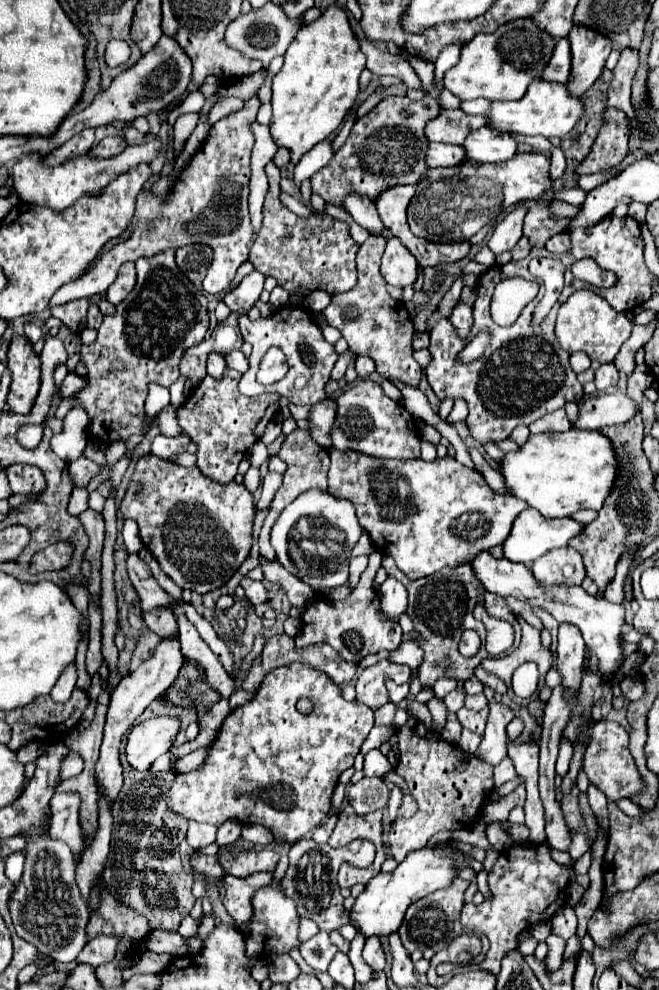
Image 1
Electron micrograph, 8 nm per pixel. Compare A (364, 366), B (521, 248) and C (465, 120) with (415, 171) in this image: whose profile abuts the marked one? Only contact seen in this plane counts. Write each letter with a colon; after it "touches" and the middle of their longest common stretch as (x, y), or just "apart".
A: apart
B: apart
C: touches (427, 122)

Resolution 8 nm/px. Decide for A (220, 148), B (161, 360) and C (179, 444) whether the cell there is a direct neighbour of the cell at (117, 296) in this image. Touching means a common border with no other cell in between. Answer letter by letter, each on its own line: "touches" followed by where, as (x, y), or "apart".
A: touches (117, 272)
B: touches (133, 286)
C: apart

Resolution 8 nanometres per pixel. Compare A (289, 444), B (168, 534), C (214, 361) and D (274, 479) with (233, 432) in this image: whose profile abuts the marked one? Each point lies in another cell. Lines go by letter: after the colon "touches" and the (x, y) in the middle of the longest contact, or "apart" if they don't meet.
A: apart
B: touches (210, 477)
C: touches (215, 378)
D: apart

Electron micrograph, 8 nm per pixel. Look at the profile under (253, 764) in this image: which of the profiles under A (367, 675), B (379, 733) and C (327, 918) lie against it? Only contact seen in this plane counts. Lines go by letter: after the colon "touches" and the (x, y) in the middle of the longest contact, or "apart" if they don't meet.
A: touches (364, 704)
B: touches (365, 738)
C: touches (301, 838)

